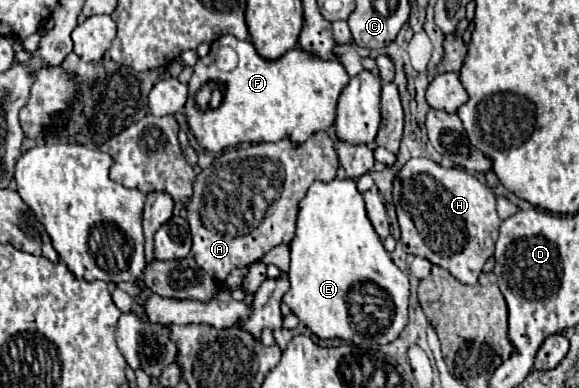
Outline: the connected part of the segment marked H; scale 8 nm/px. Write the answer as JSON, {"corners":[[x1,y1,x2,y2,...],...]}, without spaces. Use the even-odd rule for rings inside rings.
{"corners":[[410,159,398,169,392,181,392,197,402,231,404,251,410,255,424,257,430,263,448,269,464,285,474,285,478,281,478,275,482,273,486,259,494,253,494,243,502,223,502,219,496,213,494,193,466,171,454,167,444,169,430,159]]}

